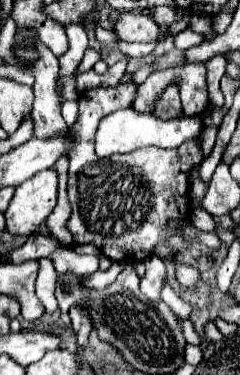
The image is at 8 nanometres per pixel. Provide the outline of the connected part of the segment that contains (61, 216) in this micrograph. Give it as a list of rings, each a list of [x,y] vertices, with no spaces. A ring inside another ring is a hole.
[[[61,156],[53,166],[55,170],[59,170],[59,196],[57,196],[57,206],[47,218],[47,226],[63,246],[73,248],[73,236],[67,228],[67,220],[71,216],[71,204],[67,198],[67,166],[69,166],[69,160],[65,156]]]

